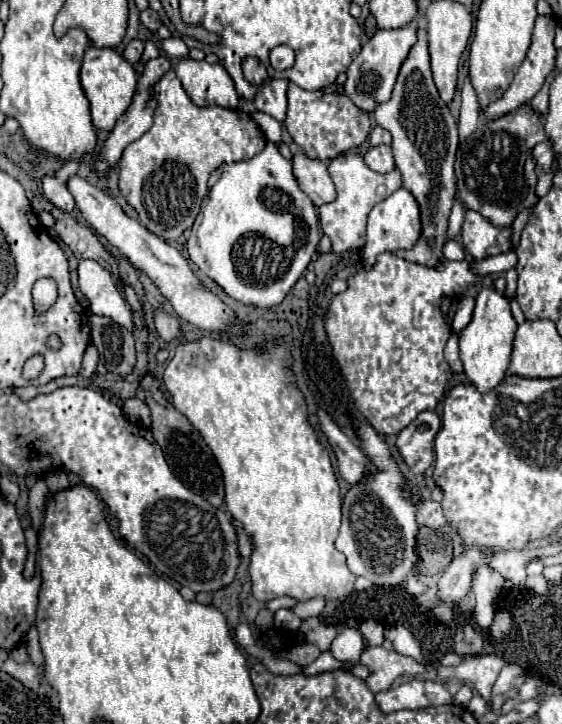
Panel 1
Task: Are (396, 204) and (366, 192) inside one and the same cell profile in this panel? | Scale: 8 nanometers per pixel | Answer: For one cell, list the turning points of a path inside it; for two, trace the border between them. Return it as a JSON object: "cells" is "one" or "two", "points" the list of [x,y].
{"cells":"two","points":[[360,250],[366,245],[367,221],[372,208],[402,187]]}

